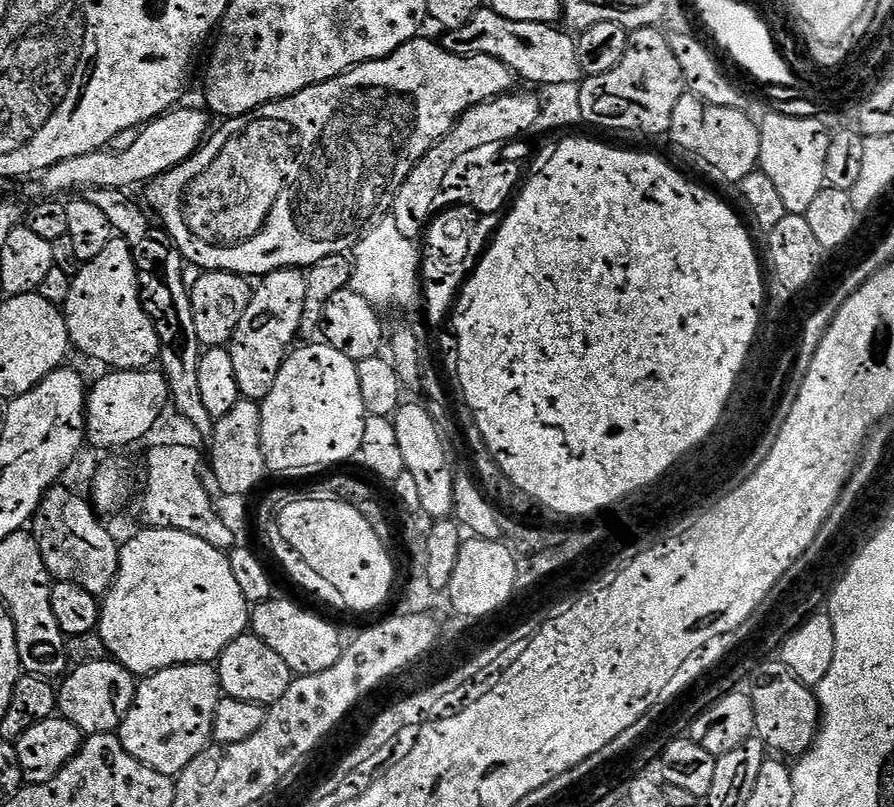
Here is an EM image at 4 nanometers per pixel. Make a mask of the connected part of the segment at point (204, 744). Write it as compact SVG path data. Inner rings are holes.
M211 663L176 664L173 668L154 672L137 687L132 705L127 715L121 719L118 735L123 748L144 765L167 776L177 777L188 763L209 747L213 739L213 724L218 715L216 707L219 706L220 700L222 701L220 678Z

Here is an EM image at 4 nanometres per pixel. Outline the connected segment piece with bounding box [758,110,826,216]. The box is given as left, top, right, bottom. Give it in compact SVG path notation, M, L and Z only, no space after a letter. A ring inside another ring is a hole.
M767 111L759 125L759 169L776 186L787 214L807 215L811 203L826 186L825 162L820 160L820 140L816 140L816 144L800 144L800 148L792 148L792 152L788 152L788 140L780 140L780 128L788 128L788 124L784 124L784 112Z

